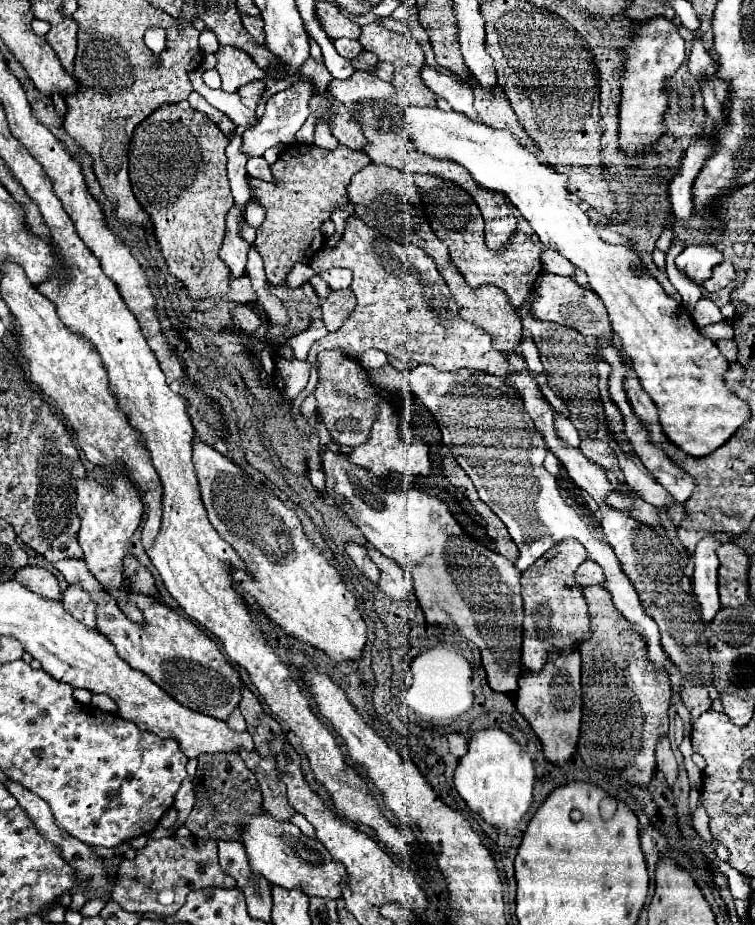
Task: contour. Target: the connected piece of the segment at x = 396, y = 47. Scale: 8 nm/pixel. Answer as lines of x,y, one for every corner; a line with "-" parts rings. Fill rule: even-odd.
373,22
373,24
361,28
359,42
361,42
361,46
365,50
375,52
379,56
379,60
387,60
387,62
391,62
395,66
393,86
397,90
397,96
393,100
377,100
377,104
381,106
381,110
385,110
387,114
391,114
393,118
397,118
409,106
437,106
435,98
433,98
433,92
423,86
423,80
419,76
421,66
425,64
425,56
423,56
423,50
419,48
419,44
417,44
417,40
413,36
389,32
379,22

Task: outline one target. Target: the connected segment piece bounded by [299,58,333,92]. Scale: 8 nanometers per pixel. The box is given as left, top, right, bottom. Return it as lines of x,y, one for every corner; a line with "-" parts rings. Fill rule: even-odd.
307,58
307,60
305,60
305,64
301,66
299,74
311,78
317,92
325,92
327,86
329,86
329,82
333,80
333,76
331,76
329,70
325,68
325,64
323,64
323,62
315,62
313,58

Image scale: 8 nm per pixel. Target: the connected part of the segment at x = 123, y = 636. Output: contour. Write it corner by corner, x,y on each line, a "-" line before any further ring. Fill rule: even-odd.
63,560
57,564
57,568
61,570
61,574
69,584
79,582
79,586
83,586
83,590
87,590
91,598
95,598
97,630
115,644
117,654
131,668
147,674
171,698
175,698
179,704
195,712
225,720
237,708
237,704
241,702
239,672
219,652
217,644
207,634
203,634
189,618
179,616
175,610
171,610
169,606
151,596
131,592
129,600
135,602
137,608
141,608
143,612
143,622
141,624
133,622
119,610
117,602
103,590
101,582
93,578
83,560

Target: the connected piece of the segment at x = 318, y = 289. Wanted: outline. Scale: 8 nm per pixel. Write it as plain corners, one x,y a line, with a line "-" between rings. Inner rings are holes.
313,276
313,278
309,280
309,284
311,284
313,292
317,294
317,298
319,298
321,302
329,296
329,286
327,286
327,282
323,282
319,276

